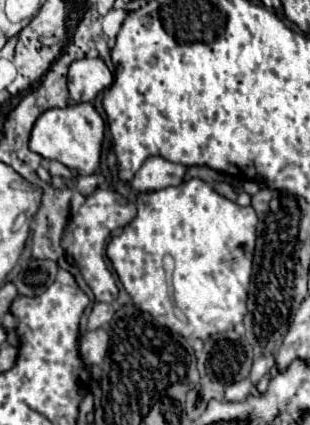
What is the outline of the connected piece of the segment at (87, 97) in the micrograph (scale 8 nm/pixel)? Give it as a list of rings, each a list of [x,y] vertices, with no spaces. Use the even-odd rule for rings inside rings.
[[[85,57],[85,59],[73,61],[67,73],[67,87],[73,103],[93,101],[99,91],[111,85],[111,81],[113,81],[113,75],[99,57],[97,59]]]

